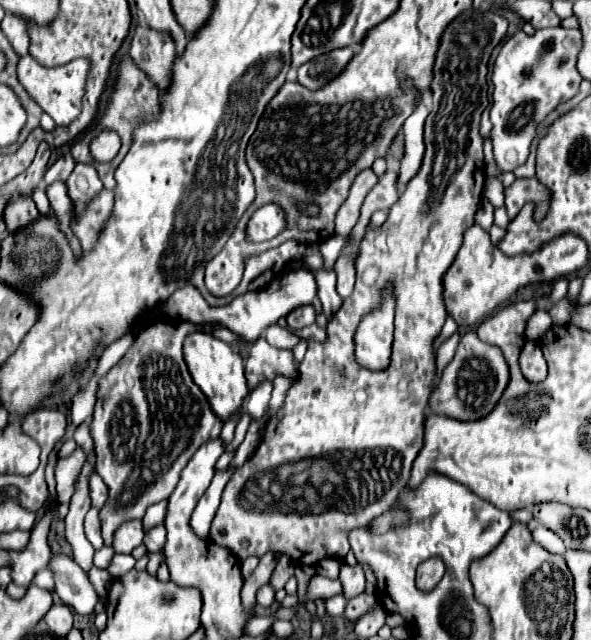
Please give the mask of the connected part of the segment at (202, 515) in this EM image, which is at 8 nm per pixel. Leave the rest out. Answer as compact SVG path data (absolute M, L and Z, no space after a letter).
M225 468L225 470L219 470L211 482L211 486L207 488L205 496L201 496L201 500L197 502L193 514L191 514L191 528L195 532L199 532L201 538L207 538L209 536L209 528L211 528L211 520L219 508L219 502L221 502L221 494L227 486L227 482L231 480L231 476L235 474L237 468Z

